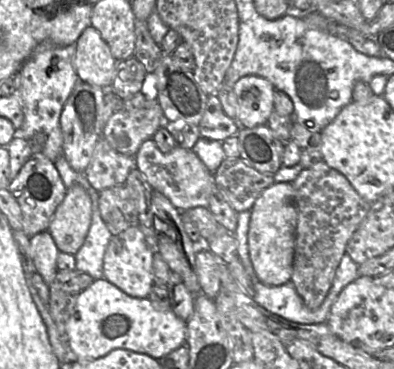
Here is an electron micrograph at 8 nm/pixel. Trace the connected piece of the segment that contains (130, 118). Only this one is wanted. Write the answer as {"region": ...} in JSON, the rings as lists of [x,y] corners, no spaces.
{"region":[[[148,98],[142,109],[115,112],[104,126],[103,137],[117,152],[135,156],[142,143],[147,139],[153,138],[154,134],[163,125],[166,125],[165,116],[158,100]]]}

